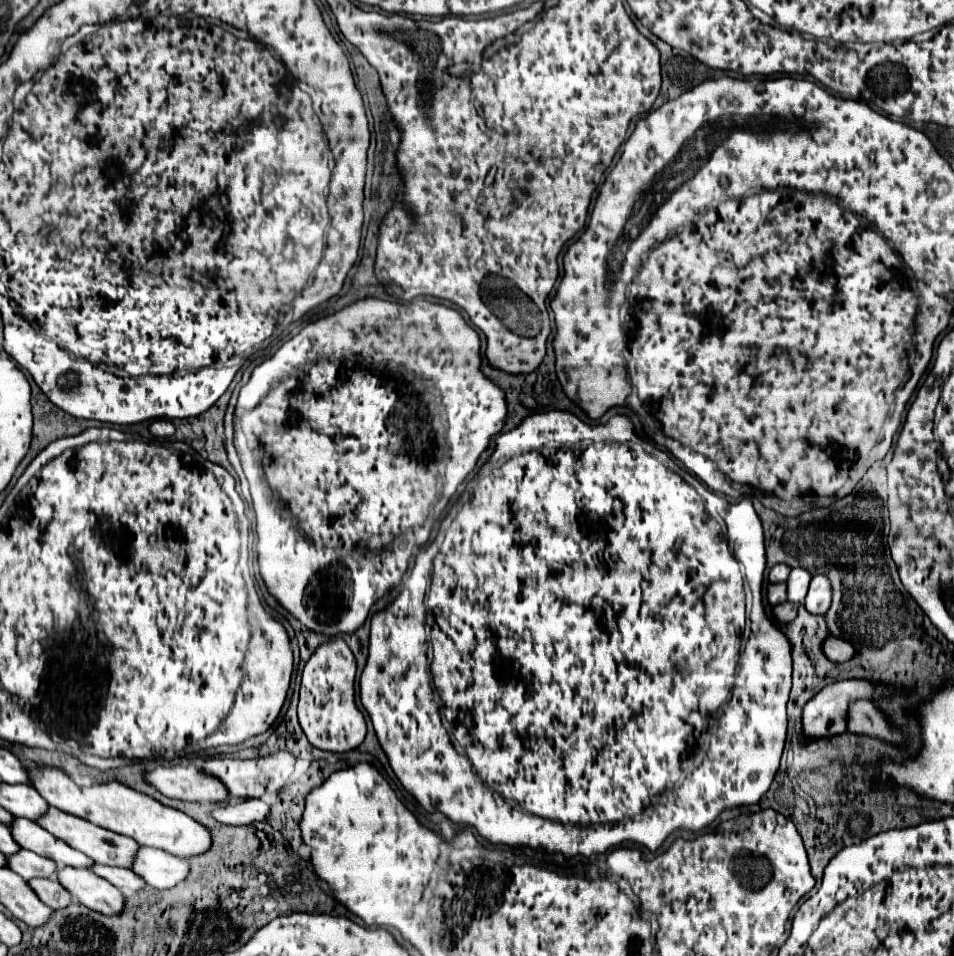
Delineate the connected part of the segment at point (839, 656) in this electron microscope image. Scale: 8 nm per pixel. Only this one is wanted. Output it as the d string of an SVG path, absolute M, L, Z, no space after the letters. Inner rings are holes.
M829 635L825 639L825 643L823 643L823 653L825 653L825 657L829 657L829 661L845 663L845 661L849 661L853 657L853 647L847 641Z

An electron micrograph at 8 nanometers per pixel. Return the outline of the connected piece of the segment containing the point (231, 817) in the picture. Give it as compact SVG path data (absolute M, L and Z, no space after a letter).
M247 799L235 807L217 807L211 815L221 825L249 825L253 821L263 821L269 815L269 805L261 799Z

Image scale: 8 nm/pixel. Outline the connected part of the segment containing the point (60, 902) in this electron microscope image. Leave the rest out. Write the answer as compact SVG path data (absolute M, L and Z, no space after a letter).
M31 879L29 887L33 887L35 895L49 907L61 909L67 907L71 901L71 895L53 879Z

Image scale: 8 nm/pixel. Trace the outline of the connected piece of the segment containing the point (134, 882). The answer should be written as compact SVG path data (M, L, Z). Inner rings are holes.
M93 863L93 873L95 875L101 875L103 879L107 879L111 885L115 885L119 891L123 893L131 893L131 891L137 891L141 889L145 883L141 877L137 877L133 871L129 869L121 869L121 867L109 867L109 865L99 865L99 863Z

